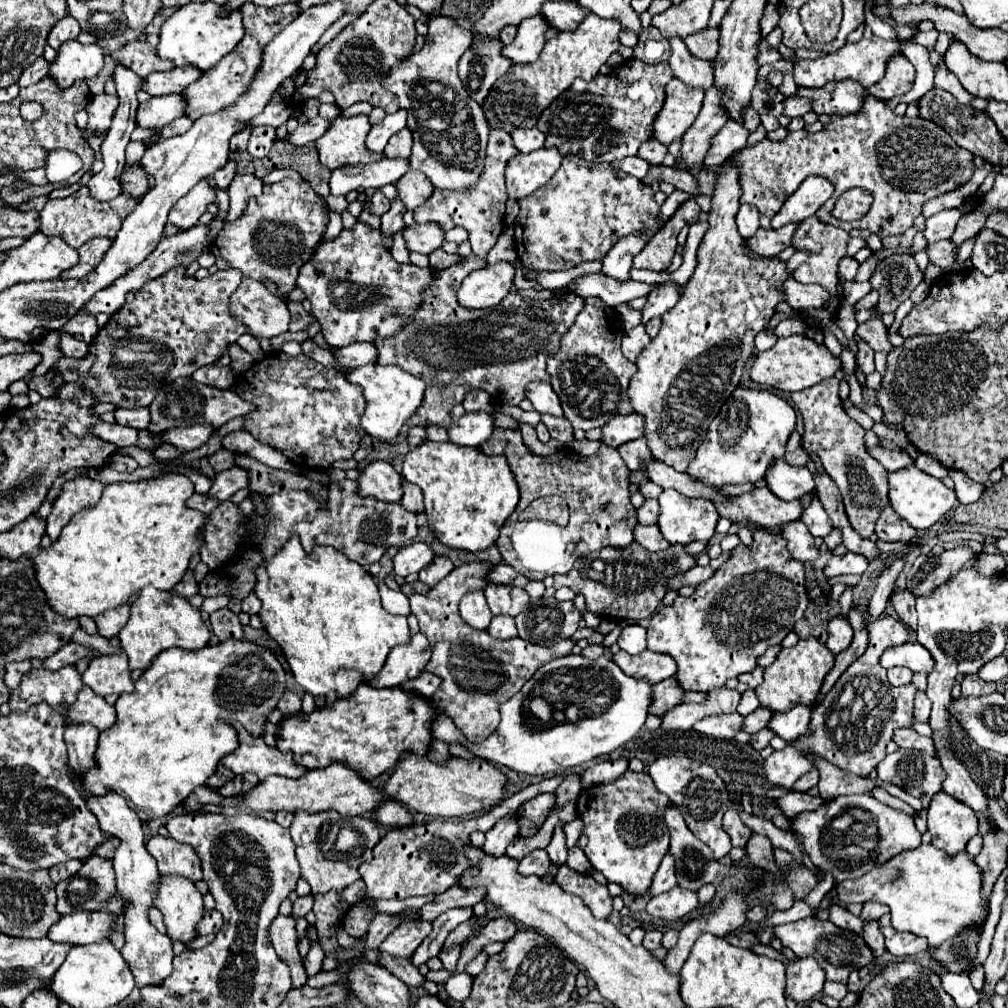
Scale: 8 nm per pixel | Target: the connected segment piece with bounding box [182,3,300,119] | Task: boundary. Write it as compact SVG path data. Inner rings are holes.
M246 3L242 5L240 11L244 15L244 29L246 29L246 35L240 41L240 45L234 47L234 51L230 51L214 69L206 71L194 85L188 85L182 91L182 95L188 101L186 115L192 119L198 119L208 113L218 113L234 105L234 101L238 101L238 97L246 93L246 89L250 89L250 81L254 81L254 73L258 73L258 65L262 65L262 49L266 49L268 41L272 41L280 33L280 29L284 29L290 21L294 21L296 15L300 15L298 3L278 5L278 9L266 9L260 5Z

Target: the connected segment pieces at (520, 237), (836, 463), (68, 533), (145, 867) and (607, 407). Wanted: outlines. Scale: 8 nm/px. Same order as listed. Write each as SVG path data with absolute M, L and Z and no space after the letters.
M566 155L560 169L554 177L536 193L520 199L520 213L516 217L516 251L520 259L534 269L546 271L564 271L584 261L602 259L622 237L630 233L650 233L656 235L662 227L660 223L660 205L654 201L654 191L650 185L642 183L628 173L610 169L596 161L586 161L582 157Z
M828 379L792 395L792 401L802 413L806 425L806 431L802 433L802 447L820 457L826 473L838 485L852 527L860 535L872 537L880 511L890 505L888 471L866 451L864 429L846 415L838 389L840 389L840 381Z
M168 473L158 479L136 483L106 485L100 501L72 517L72 521L62 529L60 539L54 541L48 551L40 551L32 559L38 573L36 579L46 591L50 607L68 619L78 615L96 617L98 613L126 603L130 597L138 595L144 585L170 591L184 577L190 559L202 549L202 525L206 525L208 515L186 505L192 495L194 483L180 473Z
M106 793L102 797L88 797L88 807L100 821L100 829L106 835L118 837L122 843L114 855L114 871L118 881L118 899L124 905L124 947L120 949L122 957L128 961L130 971L136 979L136 987L142 989L146 985L162 983L172 973L172 941L168 935L162 935L150 925L148 909L154 905L154 897L158 895L160 871L158 863L146 851L144 831L140 817L126 805L126 799L118 793Z
M586 297L584 311L576 317L576 323L564 335L560 351L548 357L552 387L560 397L564 417L572 423L574 429L588 431L604 425L616 415L632 413L626 389L638 367L636 363L626 361L626 357L622 355L622 337L624 329L618 321L616 311L598 297Z

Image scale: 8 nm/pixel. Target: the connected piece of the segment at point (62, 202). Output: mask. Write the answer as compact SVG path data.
M82 185L74 195L66 199L48 199L44 211L40 211L40 221L42 233L48 235L58 235L62 237L70 247L80 247L92 237L116 237L124 217L138 205L136 199L128 195L118 195L112 201L96 201L90 197L88 187Z

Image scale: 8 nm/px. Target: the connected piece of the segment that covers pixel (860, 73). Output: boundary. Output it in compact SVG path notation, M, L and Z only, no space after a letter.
M860 39L858 43L846 43L840 51L832 53L832 55L824 55L818 59L802 59L796 61L794 65L794 81L800 87L824 87L828 81L842 81L842 79L854 79L858 83L862 83L866 89L874 83L878 83L884 73L886 73L886 61L890 61L890 57L894 57L894 53L902 53L900 51L900 39Z

